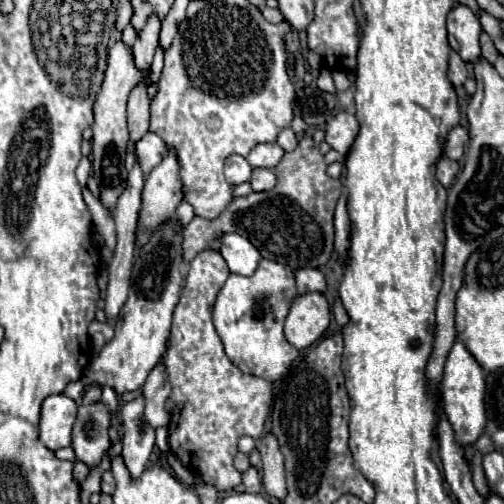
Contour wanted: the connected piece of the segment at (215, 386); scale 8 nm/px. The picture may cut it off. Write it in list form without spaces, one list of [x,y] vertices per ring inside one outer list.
[[[205,248],[195,256],[189,264],[187,288],[181,290],[175,306],[167,350],[161,358],[171,384],[171,400],[175,402],[175,412],[169,422],[169,446],[185,468],[197,472],[203,484],[215,486],[219,492],[233,490],[241,482],[241,474],[233,466],[237,440],[241,436],[263,436],[273,396],[273,384],[269,380],[243,374],[227,358],[213,326],[211,304],[227,276],[229,268],[219,252]]]

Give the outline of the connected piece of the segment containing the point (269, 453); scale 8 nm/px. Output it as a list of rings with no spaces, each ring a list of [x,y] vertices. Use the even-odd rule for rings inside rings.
[[[269,432],[259,440],[257,448],[263,460],[263,486],[269,496],[283,500],[287,490],[285,490],[285,464],[283,454],[279,452],[279,442]]]

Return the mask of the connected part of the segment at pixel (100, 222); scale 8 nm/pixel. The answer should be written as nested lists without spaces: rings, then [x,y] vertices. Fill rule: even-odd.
[[[87,186],[83,188],[83,196],[85,196],[85,204],[89,206],[95,230],[103,236],[105,246],[113,252],[115,250],[115,222],[111,220],[109,212],[103,208],[103,204],[99,202],[99,198],[95,198],[93,192]]]

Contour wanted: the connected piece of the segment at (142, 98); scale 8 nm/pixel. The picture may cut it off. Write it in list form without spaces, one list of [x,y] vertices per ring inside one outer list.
[[[139,84],[139,88],[131,90],[127,102],[127,122],[129,122],[129,134],[133,142],[137,142],[149,130],[149,104],[151,100],[147,98],[145,84]]]

